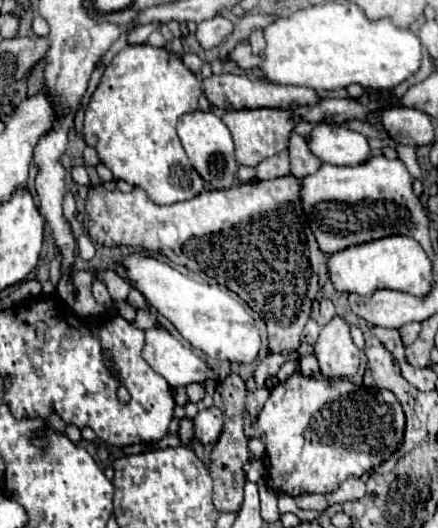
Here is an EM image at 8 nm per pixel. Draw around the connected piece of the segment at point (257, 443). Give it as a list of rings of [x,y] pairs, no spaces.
[[[251,438],[249,444],[247,444],[247,450],[249,450],[249,458],[253,460],[263,460],[263,454],[265,454],[265,448],[263,448],[263,442],[259,438]]]

